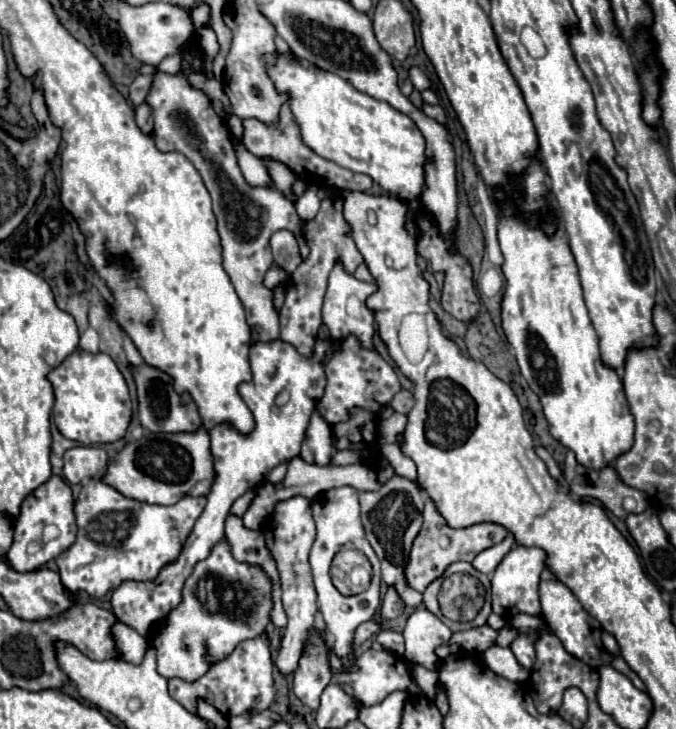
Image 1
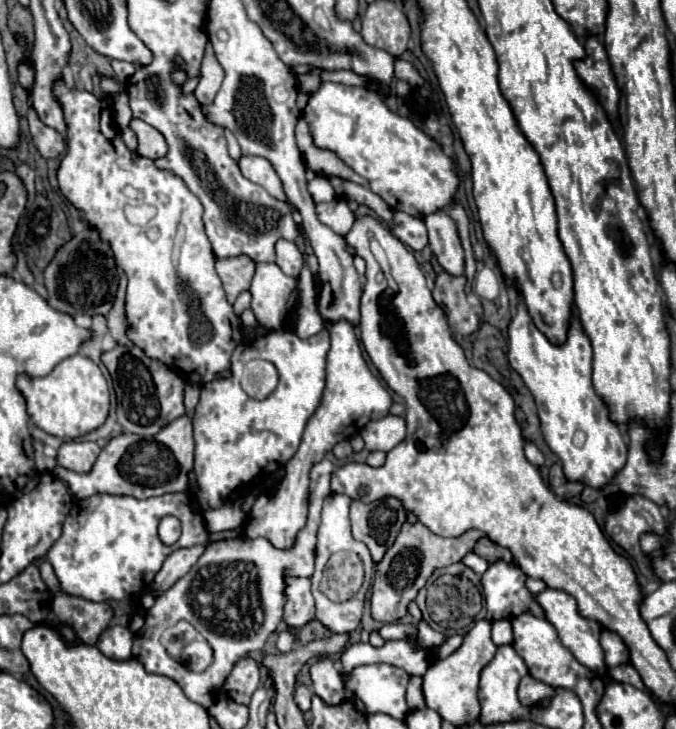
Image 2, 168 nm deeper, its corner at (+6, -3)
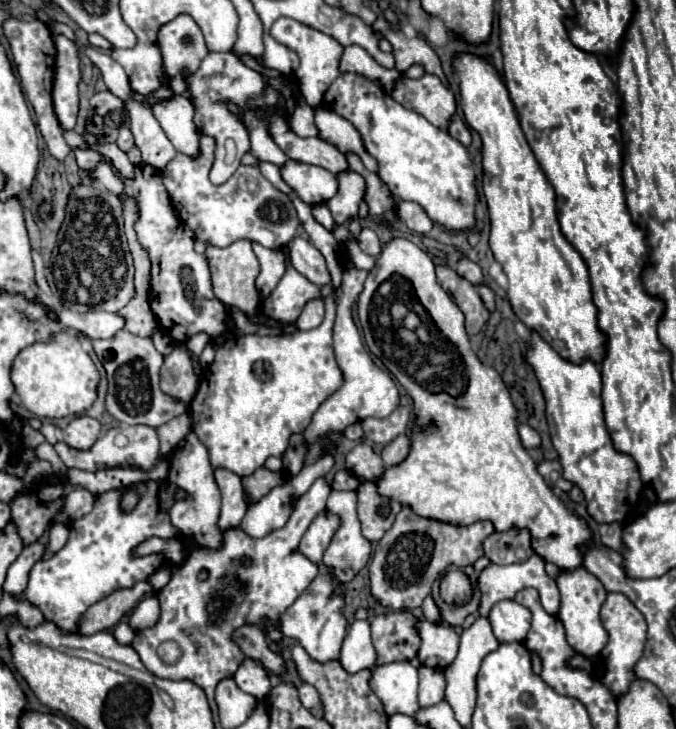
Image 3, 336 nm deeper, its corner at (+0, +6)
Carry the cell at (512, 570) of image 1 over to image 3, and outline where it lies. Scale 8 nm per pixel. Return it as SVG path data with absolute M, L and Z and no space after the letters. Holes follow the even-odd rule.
M532 554L526 562L520 564L508 564L508 566L500 566L500 564L490 564L480 572L478 578L478 586L482 590L482 602L480 602L480 616L488 616L492 606L500 600L512 600L516 596L516 592L524 590L524 588L536 588L540 594L540 602L544 606L544 610L552 616L556 616L556 610L560 606L560 592L556 590L556 582L544 572L544 560L536 554Z

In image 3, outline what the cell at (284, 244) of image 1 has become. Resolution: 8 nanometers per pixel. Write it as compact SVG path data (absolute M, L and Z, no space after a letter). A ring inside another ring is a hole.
M296 236L290 244L288 244L288 256L290 256L290 264L302 274L306 276L310 282L318 284L318 286L326 286L330 284L330 274L326 270L326 262L324 256L306 240Z

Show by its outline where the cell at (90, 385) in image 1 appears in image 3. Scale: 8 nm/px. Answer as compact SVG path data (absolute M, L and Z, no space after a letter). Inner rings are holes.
M72 332L56 334L52 342L36 342L24 348L12 364L12 382L24 408L38 418L66 418L84 414L98 398L100 372L90 354L82 350L80 338Z

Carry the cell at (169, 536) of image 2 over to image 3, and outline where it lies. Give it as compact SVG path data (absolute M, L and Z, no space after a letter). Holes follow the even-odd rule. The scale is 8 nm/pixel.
M188 432L184 440L180 440L174 450L168 454L170 462L170 474L168 480L176 482L176 485L188 492L186 500L176 502L170 510L172 524L184 534L184 538L192 540L198 547L218 548L222 544L222 530L216 526L218 514L220 514L220 490L214 480L214 470L208 462L208 452L204 444L196 438L196 434Z

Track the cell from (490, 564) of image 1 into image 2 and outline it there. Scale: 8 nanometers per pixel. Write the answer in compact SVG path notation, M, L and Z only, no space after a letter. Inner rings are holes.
M476 553L466 555L462 561L464 561L464 563L466 563L466 565L468 565L468 567L470 567L474 573L480 573L480 575L482 575L482 573L488 569L488 563L486 563L482 557L478 557Z

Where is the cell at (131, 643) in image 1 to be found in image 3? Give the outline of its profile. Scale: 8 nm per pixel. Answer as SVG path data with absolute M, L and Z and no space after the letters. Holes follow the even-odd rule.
M120 622L116 628L114 628L114 638L120 642L120 644L130 644L134 640L134 630L130 628L128 622Z

